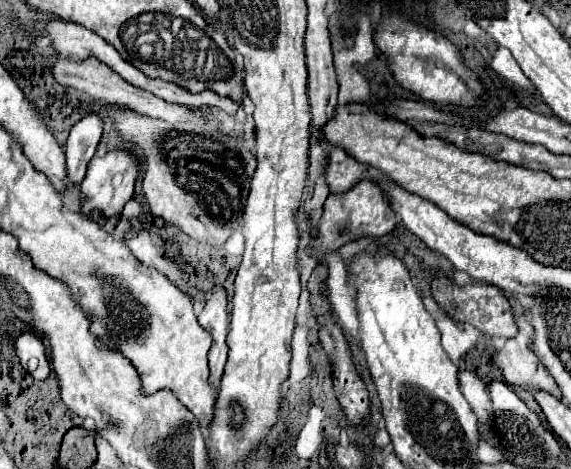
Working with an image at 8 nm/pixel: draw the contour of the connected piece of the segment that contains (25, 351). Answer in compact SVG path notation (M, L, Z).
M26 331L16 339L16 353L20 357L22 367L38 381L46 379L50 373L50 365L48 365L48 357L42 345L42 339L36 337L34 333Z

